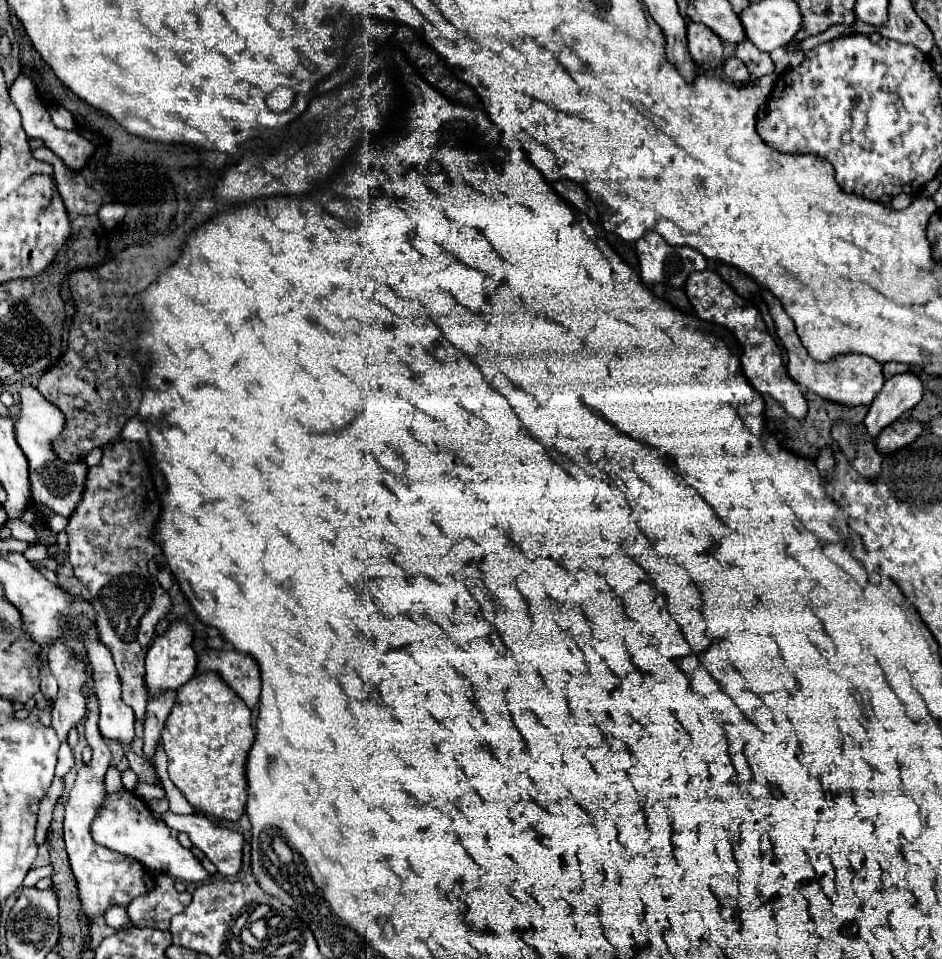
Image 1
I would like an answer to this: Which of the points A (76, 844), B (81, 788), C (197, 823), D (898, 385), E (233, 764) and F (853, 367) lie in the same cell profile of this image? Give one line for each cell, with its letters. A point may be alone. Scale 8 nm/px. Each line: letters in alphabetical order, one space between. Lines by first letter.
A B
C
D
E
F

